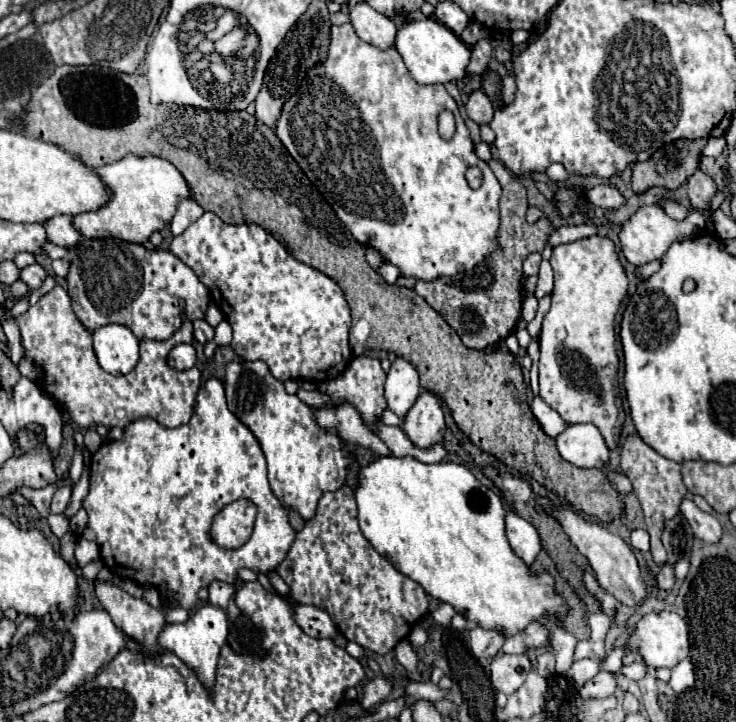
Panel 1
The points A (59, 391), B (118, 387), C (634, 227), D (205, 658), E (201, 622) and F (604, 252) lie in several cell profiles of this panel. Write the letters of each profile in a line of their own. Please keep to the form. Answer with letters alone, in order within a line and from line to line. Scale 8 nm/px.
A B
C
D E
F

